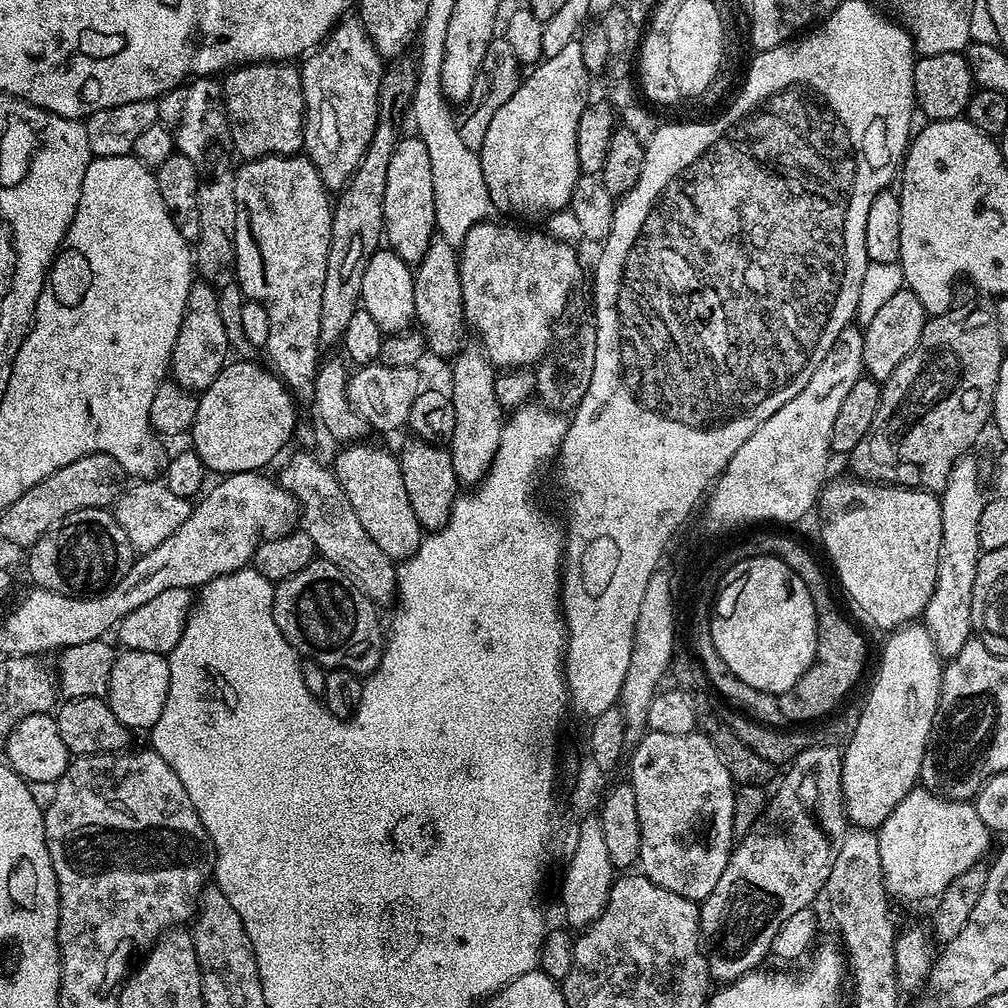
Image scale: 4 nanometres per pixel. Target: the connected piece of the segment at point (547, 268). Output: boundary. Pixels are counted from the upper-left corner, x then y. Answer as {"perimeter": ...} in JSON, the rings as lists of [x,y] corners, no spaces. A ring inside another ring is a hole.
{"perimeter":[[[486,219],[474,225],[474,227],[468,231],[463,244],[461,244],[458,249],[460,258],[460,281],[462,282],[462,302],[464,303],[464,319],[467,327],[471,329],[471,331],[472,328],[476,331],[476,336],[480,339],[477,340],[479,347],[484,349],[484,353],[488,356],[488,361],[497,369],[527,368],[543,360],[553,347],[554,325],[565,315],[564,307],[567,306],[568,299],[572,296],[572,291],[580,284],[580,260],[576,257],[576,252],[572,249],[573,245],[569,243],[569,241],[549,236],[547,231],[540,230],[540,232],[531,232],[528,228],[511,228],[508,224],[492,223],[493,221],[491,219]]]}

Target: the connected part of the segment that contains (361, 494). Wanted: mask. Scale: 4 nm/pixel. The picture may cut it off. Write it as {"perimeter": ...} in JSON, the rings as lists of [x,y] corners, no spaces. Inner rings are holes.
{"perimeter":[[[357,442],[341,447],[339,449],[341,452],[336,456],[334,471],[338,482],[346,490],[346,494],[350,498],[350,506],[354,506],[354,510],[358,514],[358,522],[362,522],[366,534],[370,534],[370,538],[374,538],[374,542],[378,542],[378,547],[392,561],[403,562],[420,549],[422,529],[414,510],[410,506],[410,498],[406,494],[406,482],[402,482],[402,470],[397,453],[395,451],[387,452],[386,449],[379,448],[378,445],[372,443]]]}

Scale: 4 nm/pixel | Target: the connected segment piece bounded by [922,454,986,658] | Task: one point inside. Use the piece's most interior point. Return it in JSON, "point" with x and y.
{"point":[948,616]}

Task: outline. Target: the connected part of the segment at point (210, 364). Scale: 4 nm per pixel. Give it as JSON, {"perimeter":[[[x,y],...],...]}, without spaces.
{"perimeter":[[[203,278],[193,279],[190,294],[186,298],[186,310],[178,338],[174,342],[170,376],[175,383],[181,384],[190,392],[205,392],[218,378],[218,374],[229,363],[230,349],[226,338],[226,326],[222,326],[222,314],[218,314],[218,292],[209,281]]]}

